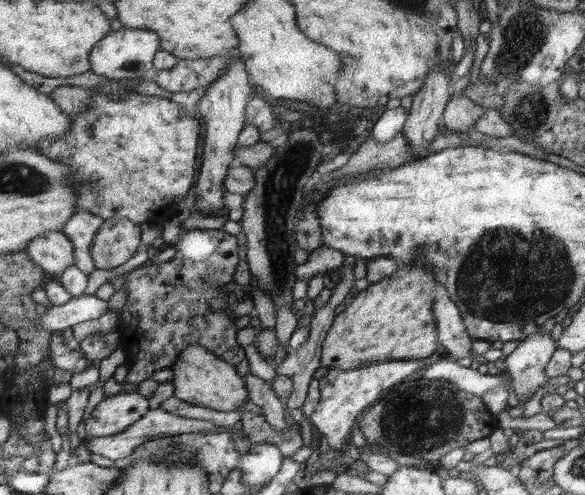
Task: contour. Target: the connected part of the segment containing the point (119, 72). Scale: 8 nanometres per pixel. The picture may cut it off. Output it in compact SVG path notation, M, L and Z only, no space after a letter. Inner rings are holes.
M122 27L112 34L108 34L91 51L91 69L92 72L110 79L150 78L152 73L156 71L155 55L159 53L161 48L162 44L159 43L159 36L154 31Z

